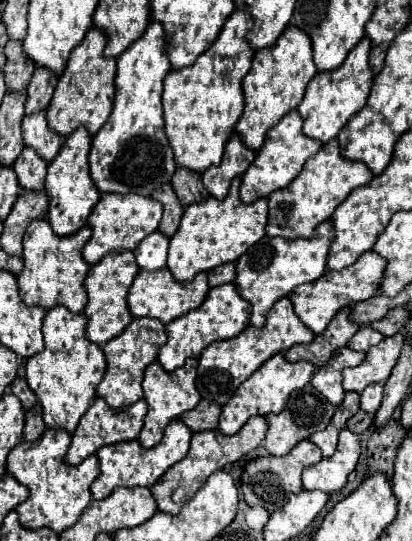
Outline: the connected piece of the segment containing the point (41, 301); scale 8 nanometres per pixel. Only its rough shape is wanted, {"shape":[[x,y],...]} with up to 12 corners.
{"shape":[[47,219],[23,237],[19,297],[29,307],[87,305],[83,227],[57,237]]}

